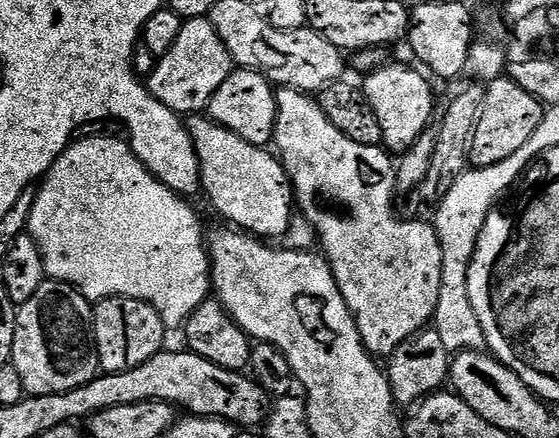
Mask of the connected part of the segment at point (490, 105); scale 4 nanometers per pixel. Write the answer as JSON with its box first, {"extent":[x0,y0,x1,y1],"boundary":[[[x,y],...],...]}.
{"extent":[470,77,543,167],"boundary":[[[509,77],[492,81],[486,87],[486,100],[470,146],[471,164],[474,167],[487,167],[500,165],[500,161],[508,161],[512,153],[528,145],[528,137],[536,133],[543,114],[543,104],[538,103],[536,97],[532,97],[532,93],[526,93],[520,85],[516,85],[516,81]]]}

